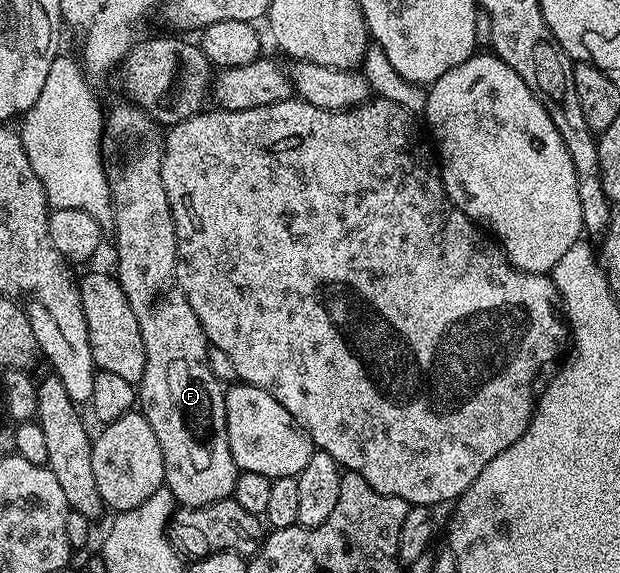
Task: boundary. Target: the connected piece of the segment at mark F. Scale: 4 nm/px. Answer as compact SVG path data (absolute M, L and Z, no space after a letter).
M126 102L106 112L101 153L115 227L113 274L125 297L129 297L129 309L133 309L133 317L137 317L137 329L141 329L141 341L145 345L145 373L137 384L137 407L157 435L164 458L163 482L171 490L176 504L179 507L208 507L218 499L232 498L235 483L241 477L229 449L225 387L210 368L207 335L175 276L175 226L165 197L165 185L161 181L164 128L134 102Z

